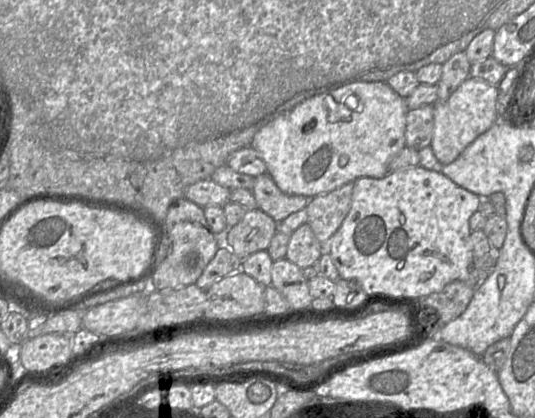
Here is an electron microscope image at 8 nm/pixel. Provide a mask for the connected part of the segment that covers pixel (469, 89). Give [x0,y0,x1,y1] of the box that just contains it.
[430,76,497,165]

